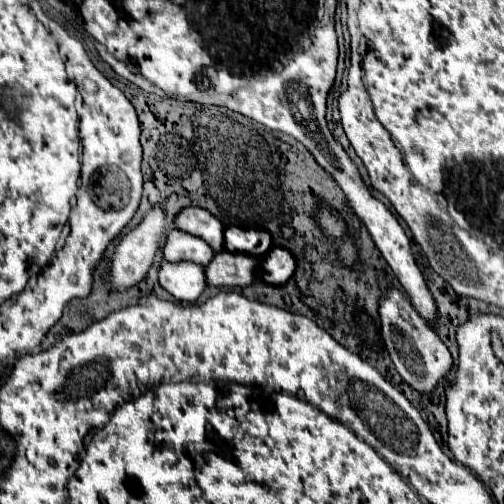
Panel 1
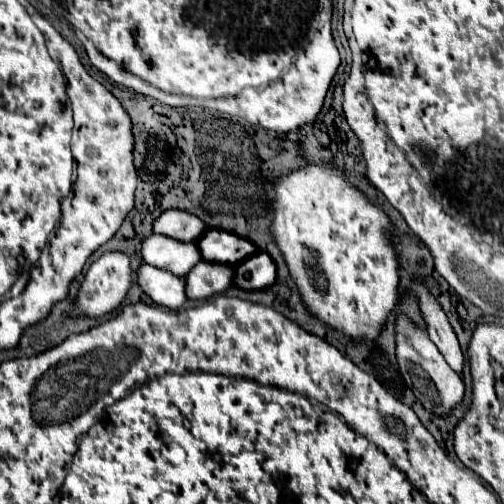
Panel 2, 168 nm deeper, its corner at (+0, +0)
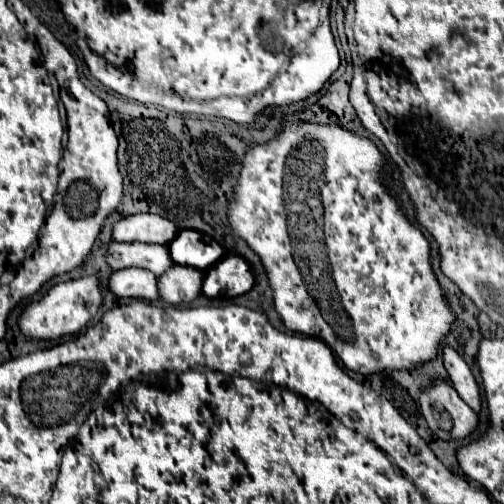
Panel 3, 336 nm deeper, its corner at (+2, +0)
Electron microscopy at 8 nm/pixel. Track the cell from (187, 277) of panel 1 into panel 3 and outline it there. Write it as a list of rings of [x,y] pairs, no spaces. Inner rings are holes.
[[[118,270],[108,278],[108,290],[118,298],[140,298],[140,300],[158,300],[156,276],[148,270]]]

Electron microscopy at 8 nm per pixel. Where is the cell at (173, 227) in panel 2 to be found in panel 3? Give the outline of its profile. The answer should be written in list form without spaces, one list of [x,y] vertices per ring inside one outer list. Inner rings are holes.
[[[132,214],[118,220],[112,228],[114,242],[146,242],[168,244],[178,234],[178,228],[158,214]]]

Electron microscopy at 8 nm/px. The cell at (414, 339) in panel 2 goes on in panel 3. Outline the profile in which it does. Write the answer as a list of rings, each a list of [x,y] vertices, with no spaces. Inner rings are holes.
[[[434,382],[432,388],[422,390],[422,394],[420,394],[420,408],[422,408],[422,414],[424,414],[430,430],[444,442],[464,440],[478,426],[478,416],[474,414],[474,410],[470,410],[470,406],[466,406],[466,402],[462,402],[458,392],[446,382]]]

